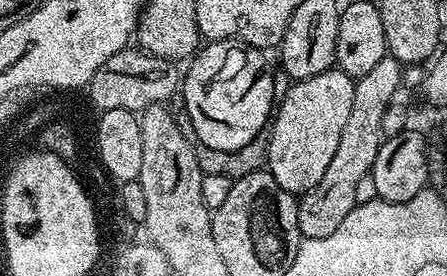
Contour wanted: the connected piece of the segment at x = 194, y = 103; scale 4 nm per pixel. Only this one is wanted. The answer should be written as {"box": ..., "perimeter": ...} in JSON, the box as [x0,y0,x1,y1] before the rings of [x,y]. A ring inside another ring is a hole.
{"box":[181,41,277,152],"perimeter":[[[213,41],[204,44],[190,58],[186,66],[187,73],[185,69],[181,77],[181,105],[187,109],[192,120],[195,141],[205,143],[205,147],[213,147],[213,151],[235,152],[268,128],[277,98],[273,91],[272,70],[267,70],[267,61],[263,57],[266,57],[264,50],[255,49],[241,41]]]}

